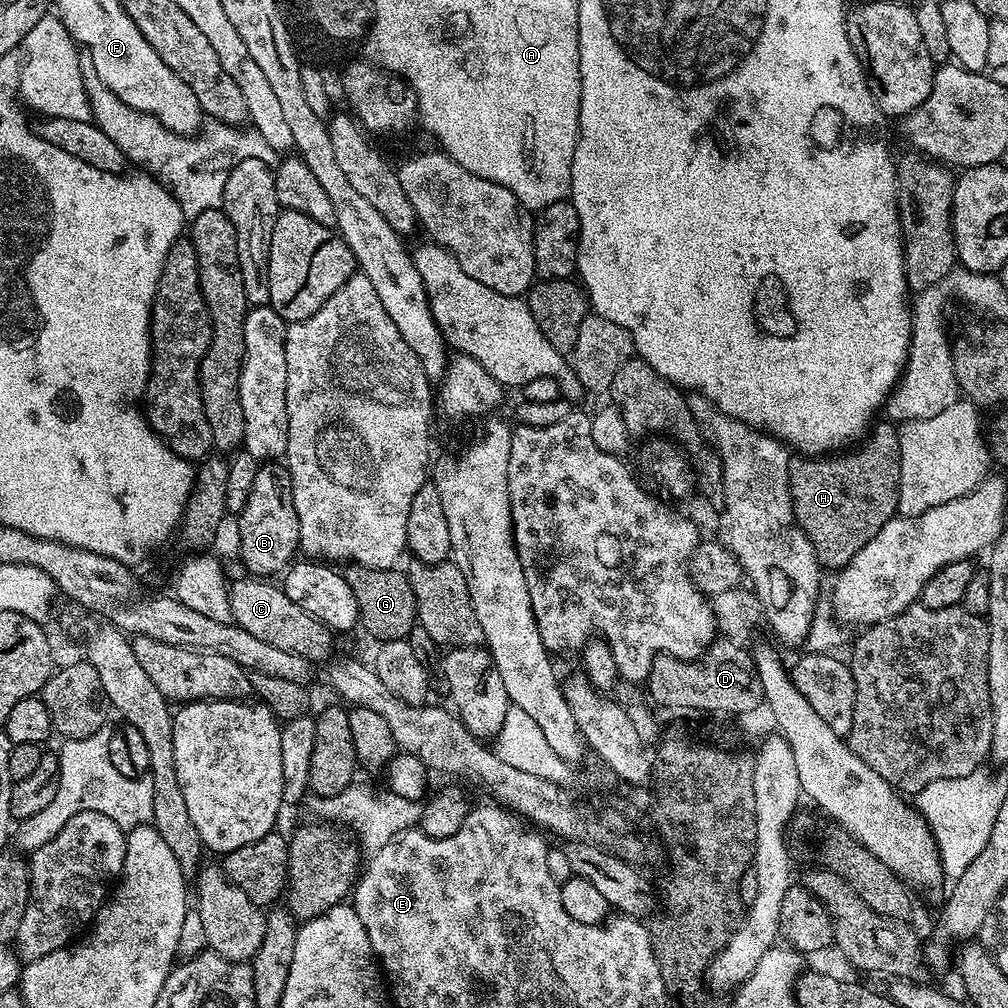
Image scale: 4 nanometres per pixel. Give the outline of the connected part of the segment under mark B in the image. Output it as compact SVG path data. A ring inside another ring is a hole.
M280 462L261 463L258 474L254 474L254 487L250 489L250 496L246 500L245 508L238 515L240 521L240 560L249 568L251 575L256 578L272 578L277 574L283 573L297 559L300 552L300 531L298 530L298 510L294 510L294 490L292 489L292 479L288 473L287 467Z

